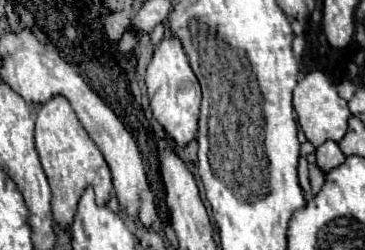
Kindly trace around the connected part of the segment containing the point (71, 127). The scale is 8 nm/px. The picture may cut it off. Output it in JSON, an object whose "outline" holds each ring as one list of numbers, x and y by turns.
{"outline":[[53,96,51,100,39,106,37,124,35,124,35,146,37,146,37,154,41,158,43,170,47,174,49,186,51,186,51,208,53,208,55,222,59,222,61,226,71,224,79,196,83,194,87,186,95,188,95,200,99,204,105,204,109,200,113,192,109,166,101,150,89,138,87,130,81,126,79,118,75,116,65,96]]}

